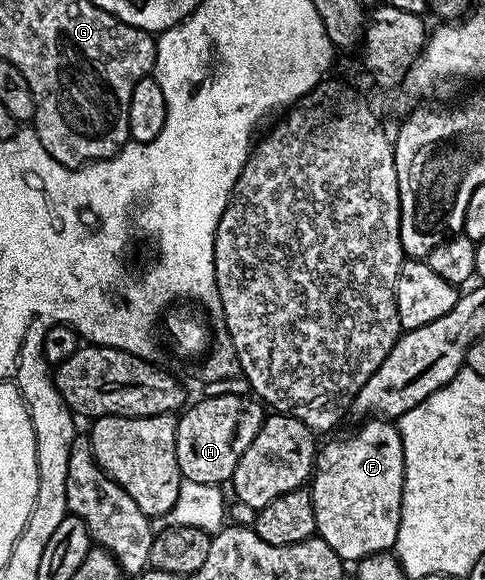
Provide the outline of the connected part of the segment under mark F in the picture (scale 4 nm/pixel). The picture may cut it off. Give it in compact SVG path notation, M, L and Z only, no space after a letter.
M370 418L359 432L347 440L330 440L321 445L312 473L312 495L316 510L317 535L343 562L357 562L378 552L389 553L396 542L402 521L402 491L404 490L404 446L397 423L386 418Z

